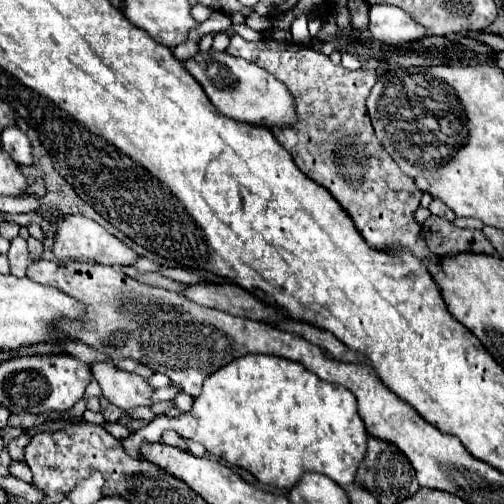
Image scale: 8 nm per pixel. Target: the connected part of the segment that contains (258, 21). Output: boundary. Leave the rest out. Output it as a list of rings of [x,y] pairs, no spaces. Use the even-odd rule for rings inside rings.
[[[251,12],[251,14],[247,16],[245,24],[247,24],[249,28],[253,28],[253,30],[259,30],[259,32],[265,32],[267,28],[271,28],[271,22],[269,22],[269,20],[263,20],[263,16],[259,16],[259,14],[255,14],[255,12]]]

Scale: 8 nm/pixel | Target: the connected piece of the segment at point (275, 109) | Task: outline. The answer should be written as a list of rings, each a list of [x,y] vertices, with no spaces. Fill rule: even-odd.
[[[209,50],[209,52],[199,52],[195,60],[189,60],[185,64],[185,68],[203,86],[207,98],[211,100],[211,104],[219,114],[261,128],[297,124],[295,100],[291,92],[281,80],[277,80],[273,74],[259,68],[257,64],[237,56],[227,56],[225,52]]]

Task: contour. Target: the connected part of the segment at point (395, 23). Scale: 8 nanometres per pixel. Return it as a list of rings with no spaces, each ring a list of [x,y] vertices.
[[[377,4],[369,10],[369,32],[381,46],[403,48],[411,42],[423,40],[427,28],[417,24],[407,12],[395,6]]]

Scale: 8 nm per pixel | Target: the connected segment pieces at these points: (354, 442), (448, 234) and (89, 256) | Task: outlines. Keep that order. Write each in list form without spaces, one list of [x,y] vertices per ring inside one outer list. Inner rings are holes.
[[[245,354],[219,368],[203,382],[203,392],[193,400],[193,408],[187,414],[179,418],[159,416],[133,432],[121,442],[125,454],[139,460],[141,448],[145,444],[161,442],[161,432],[167,428],[175,430],[183,438],[203,444],[209,454],[223,458],[229,466],[249,470],[259,482],[287,490],[295,486],[303,472],[321,472],[345,488],[355,480],[355,472],[367,450],[367,430],[357,414],[357,400],[345,386],[323,382],[315,374],[307,372],[299,362],[265,354]]]
[[[429,216],[421,226],[421,234],[429,250],[437,258],[457,256],[461,252],[487,254],[487,256],[495,254],[495,248],[483,236],[481,230],[469,230],[469,228],[463,230],[463,228],[453,226],[453,222],[447,222],[439,216]]]
[[[65,216],[57,224],[53,254],[59,260],[93,260],[109,266],[133,266],[137,262],[137,254],[127,244],[109,234],[101,224],[85,216]]]

